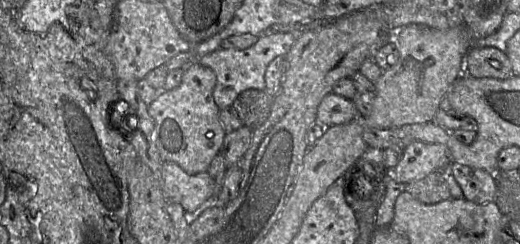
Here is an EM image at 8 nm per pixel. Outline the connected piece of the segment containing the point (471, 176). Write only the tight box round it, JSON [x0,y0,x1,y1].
[449,161,497,204]

